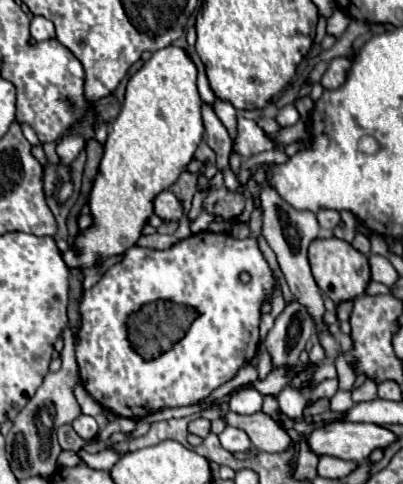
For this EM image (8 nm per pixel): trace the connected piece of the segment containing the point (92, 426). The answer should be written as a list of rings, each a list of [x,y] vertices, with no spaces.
[[[78,416],[74,422],[72,422],[74,430],[78,432],[78,436],[82,436],[84,440],[92,440],[96,434],[98,434],[98,422],[92,418],[92,416]]]

